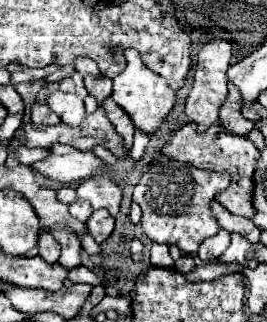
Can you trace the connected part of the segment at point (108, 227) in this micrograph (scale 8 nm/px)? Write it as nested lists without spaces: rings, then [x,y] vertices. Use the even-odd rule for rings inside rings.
[[[94,210],[90,220],[86,222],[86,226],[88,226],[88,232],[92,234],[92,238],[98,244],[102,244],[114,230],[114,218],[106,210]]]

